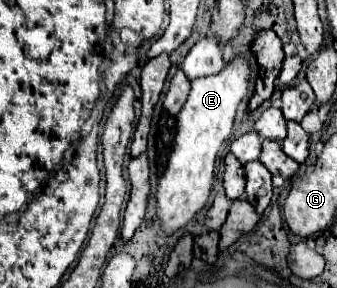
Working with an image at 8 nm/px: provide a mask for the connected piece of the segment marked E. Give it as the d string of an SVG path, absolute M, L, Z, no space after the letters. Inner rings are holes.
M243 57L233 59L211 77L199 77L191 81L189 97L183 109L177 115L177 131L173 151L167 161L167 169L159 179L157 185L157 219L161 229L167 235L183 229L197 211L201 211L209 199L211 185L213 185L213 171L215 171L215 157L219 147L227 141L237 105L241 103L243 95L247 93L249 81L249 65Z

